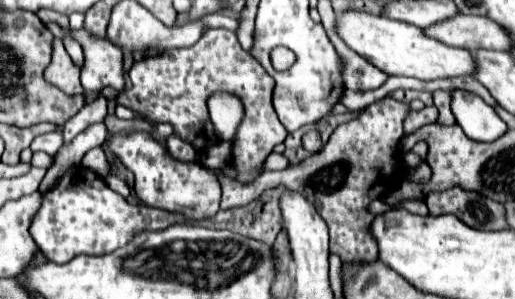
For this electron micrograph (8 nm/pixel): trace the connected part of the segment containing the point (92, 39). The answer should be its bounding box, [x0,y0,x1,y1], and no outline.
[72,29,124,93]

